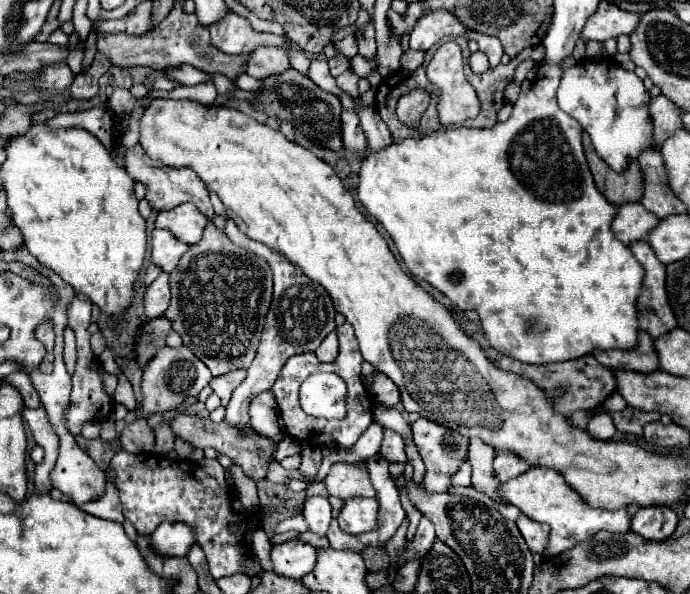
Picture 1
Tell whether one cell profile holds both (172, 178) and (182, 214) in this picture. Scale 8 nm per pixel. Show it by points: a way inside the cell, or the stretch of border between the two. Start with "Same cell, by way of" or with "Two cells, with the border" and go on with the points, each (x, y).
Two cells, with the border (159, 212), (173, 209), (173, 207), (183, 203), (194, 203), (194, 206), (197, 206), (198, 210), (211, 221)

